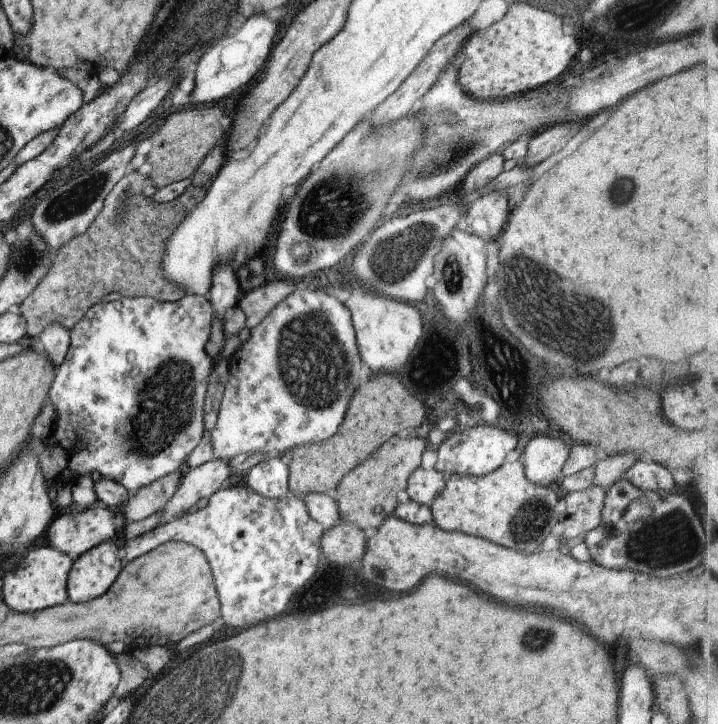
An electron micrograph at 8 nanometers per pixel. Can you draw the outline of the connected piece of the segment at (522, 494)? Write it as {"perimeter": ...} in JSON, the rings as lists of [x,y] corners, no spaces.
{"perimeter":[[[516,459],[515,462],[503,462],[499,468],[485,476],[449,476],[444,482],[443,490],[431,501],[428,509],[432,524],[441,530],[460,532],[488,540],[503,548],[531,553],[539,547],[549,533],[554,533],[557,529],[559,505],[559,499],[551,488],[527,480],[522,462]]]}

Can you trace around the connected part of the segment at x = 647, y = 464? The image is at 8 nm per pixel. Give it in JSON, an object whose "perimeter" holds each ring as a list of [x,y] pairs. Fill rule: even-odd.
{"perimeter":[[[648,459],[635,461],[624,473],[627,481],[646,494],[672,492],[678,481],[659,462]]]}

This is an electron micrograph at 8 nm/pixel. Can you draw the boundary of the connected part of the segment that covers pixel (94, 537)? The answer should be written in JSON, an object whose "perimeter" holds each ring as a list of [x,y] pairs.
{"perimeter":[[[91,506],[81,512],[66,509],[53,516],[48,526],[45,528],[44,544],[63,552],[69,556],[69,560],[75,560],[88,548],[93,548],[101,542],[109,541],[115,534],[115,516],[113,511],[103,508],[103,506]]]}

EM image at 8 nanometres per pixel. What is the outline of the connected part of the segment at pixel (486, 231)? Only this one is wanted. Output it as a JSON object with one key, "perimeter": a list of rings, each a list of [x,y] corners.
{"perimeter":[[[506,190],[485,193],[465,210],[465,230],[482,239],[497,239],[507,220]]]}

